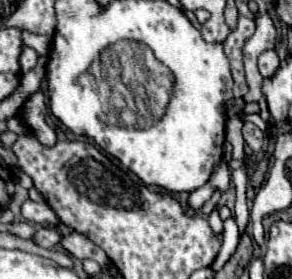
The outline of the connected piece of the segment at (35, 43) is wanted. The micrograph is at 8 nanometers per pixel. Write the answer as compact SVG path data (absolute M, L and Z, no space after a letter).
M26 30L22 32L22 44L36 50L38 56L46 56L50 52L50 42L52 40L48 36L36 36L36 34L26 32Z

